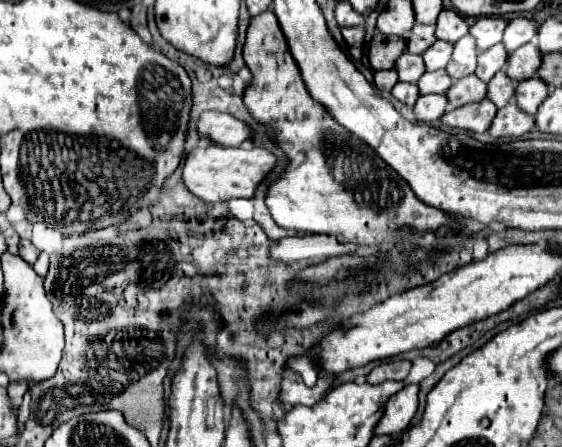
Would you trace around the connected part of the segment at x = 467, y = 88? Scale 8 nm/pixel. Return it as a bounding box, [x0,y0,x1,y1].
[445,75,487,109]

